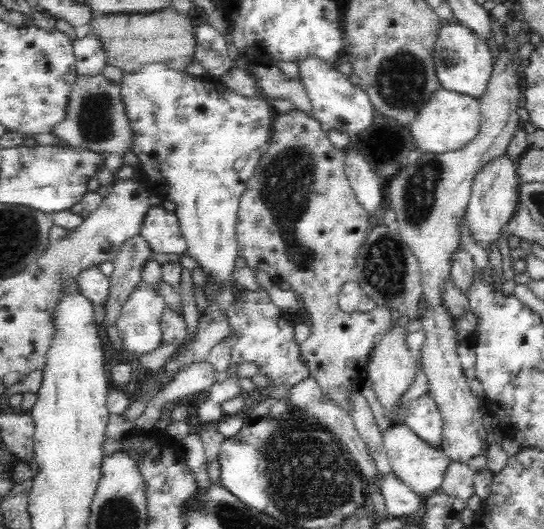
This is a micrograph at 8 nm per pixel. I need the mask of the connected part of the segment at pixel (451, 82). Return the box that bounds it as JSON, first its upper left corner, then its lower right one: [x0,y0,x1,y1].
[435,22,493,99]

